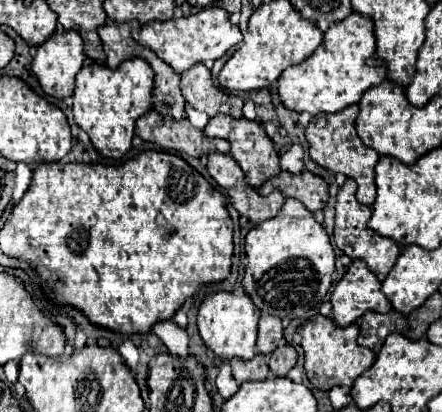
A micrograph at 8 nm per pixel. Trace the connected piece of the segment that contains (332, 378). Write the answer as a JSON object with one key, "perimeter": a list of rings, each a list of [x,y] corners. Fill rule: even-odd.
{"perimeter":[[[313,316],[299,328],[301,334],[301,346],[305,350],[305,372],[313,386],[321,390],[331,390],[333,386],[351,386],[357,376],[361,376],[365,370],[371,368],[375,362],[375,352],[367,346],[357,344],[359,326],[349,324],[345,328],[337,326],[327,316]]]}

